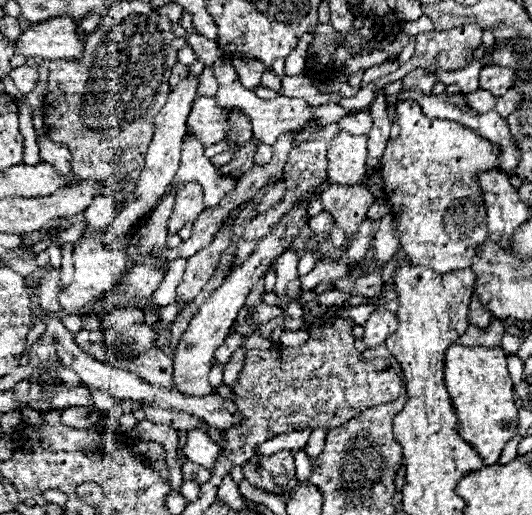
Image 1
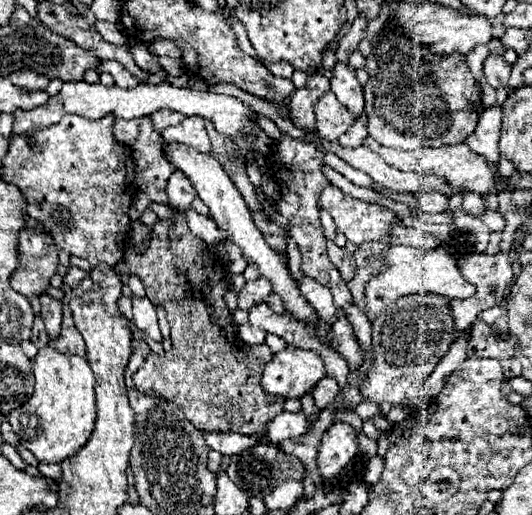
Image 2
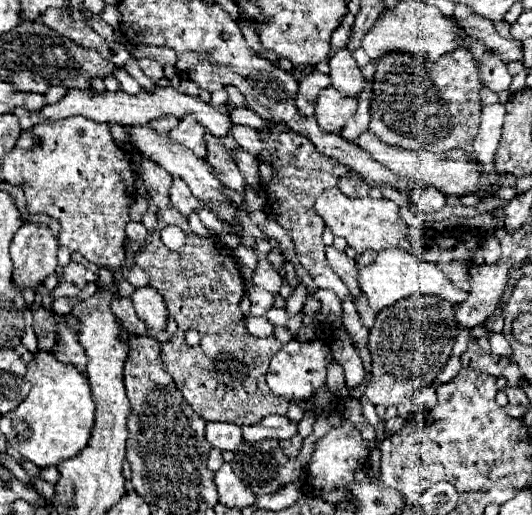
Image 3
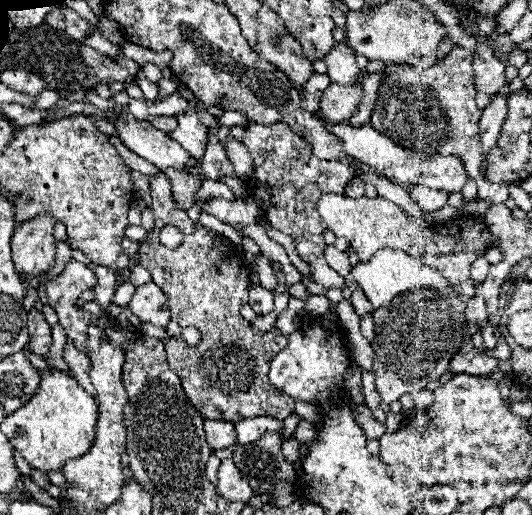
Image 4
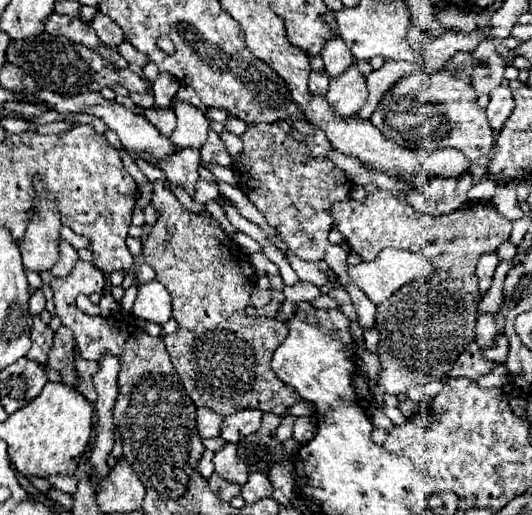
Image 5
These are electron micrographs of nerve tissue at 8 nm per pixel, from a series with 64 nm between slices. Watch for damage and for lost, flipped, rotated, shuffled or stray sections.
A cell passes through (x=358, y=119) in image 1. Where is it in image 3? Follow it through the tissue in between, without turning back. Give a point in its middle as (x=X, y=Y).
(x=165, y=125)

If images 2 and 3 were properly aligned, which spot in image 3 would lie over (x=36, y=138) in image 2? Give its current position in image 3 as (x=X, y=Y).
(x=43, y=138)

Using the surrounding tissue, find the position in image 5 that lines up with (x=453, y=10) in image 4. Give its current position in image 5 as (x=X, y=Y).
(x=454, y=8)

